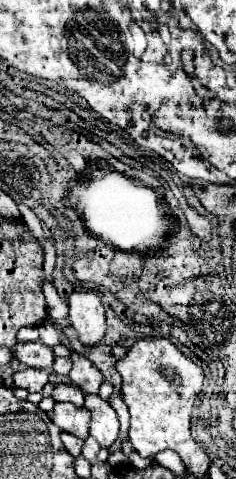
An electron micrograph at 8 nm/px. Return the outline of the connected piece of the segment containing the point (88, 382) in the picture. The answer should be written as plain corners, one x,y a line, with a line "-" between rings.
72,355
72,363
74,367
68,373
72,383
76,383
84,393
98,393
98,387
104,381
104,375
98,371
98,367
82,355

